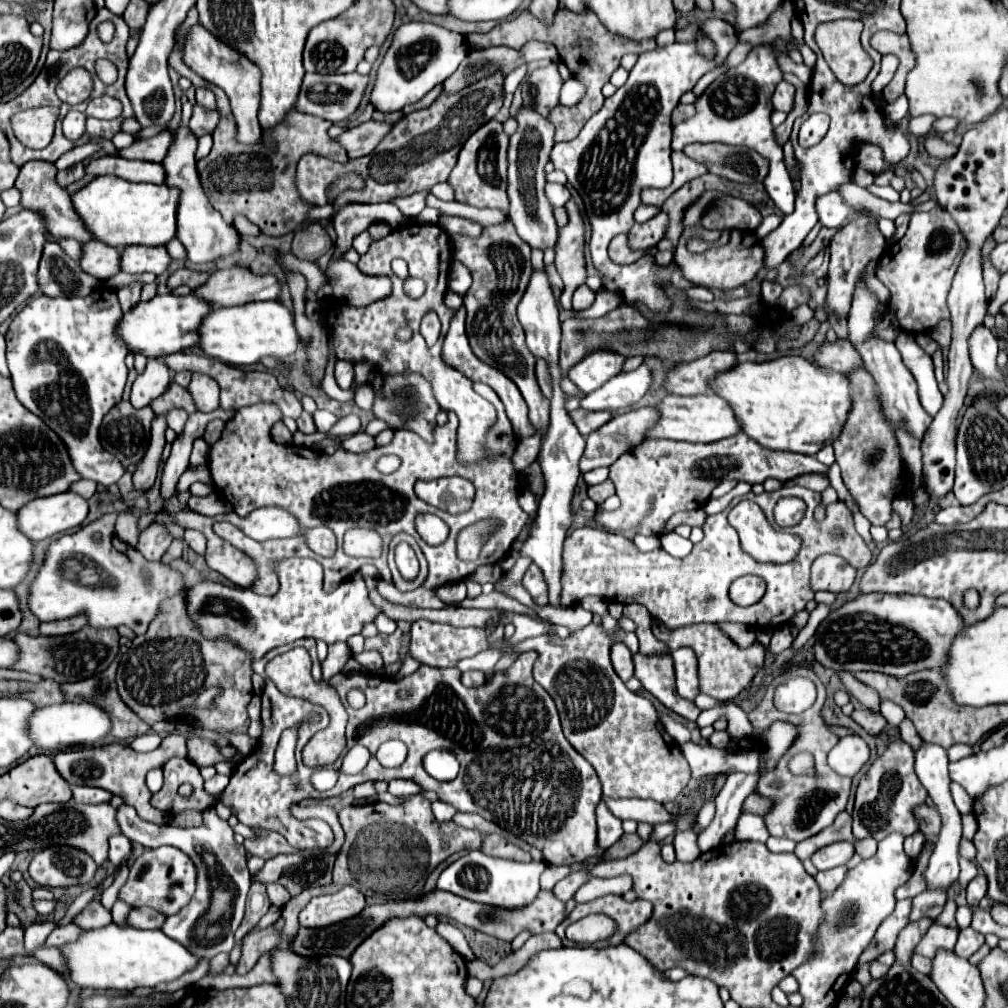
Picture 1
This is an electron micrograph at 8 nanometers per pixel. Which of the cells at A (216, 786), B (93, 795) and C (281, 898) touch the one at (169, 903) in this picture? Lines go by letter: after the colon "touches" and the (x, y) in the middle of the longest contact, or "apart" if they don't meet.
A: apart
B: apart
C: apart

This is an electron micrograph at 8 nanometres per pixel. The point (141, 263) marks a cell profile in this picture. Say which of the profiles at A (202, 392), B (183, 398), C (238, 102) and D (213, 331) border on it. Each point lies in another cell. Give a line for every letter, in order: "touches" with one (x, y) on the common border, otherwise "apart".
A: apart
B: apart
C: apart
D: apart

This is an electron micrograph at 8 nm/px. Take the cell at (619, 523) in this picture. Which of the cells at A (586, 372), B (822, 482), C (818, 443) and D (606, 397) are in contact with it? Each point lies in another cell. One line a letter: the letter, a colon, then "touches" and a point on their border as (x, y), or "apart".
A: apart
B: touches (805, 474)
C: touches (775, 448)
D: apart

